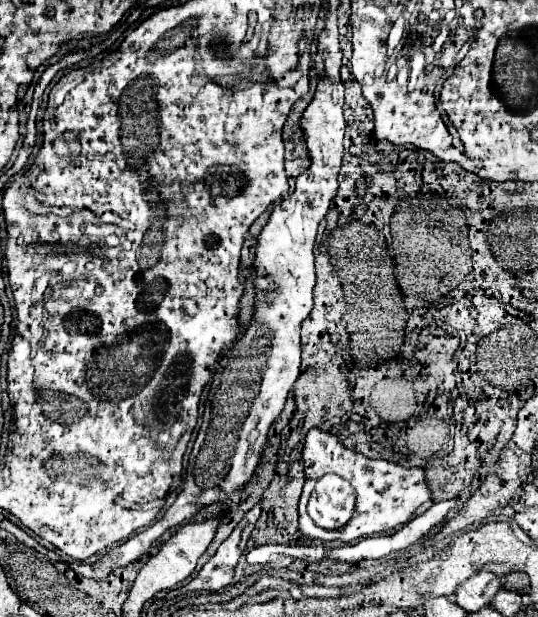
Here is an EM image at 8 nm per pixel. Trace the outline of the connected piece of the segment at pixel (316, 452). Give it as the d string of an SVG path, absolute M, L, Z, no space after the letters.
M312 427L306 435L304 449L302 449L302 461L304 461L304 475L306 479L318 481L324 473L332 471L350 481L358 495L358 507L352 515L350 523L346 527L328 531L320 529L312 523L306 511L300 511L300 533L304 539L320 539L320 541L344 541L350 543L354 539L364 537L376 537L380 533L392 531L398 525L410 521L410 515L428 499L432 499L432 491L426 483L426 469L424 467L402 467L390 461L382 459L366 459L364 455L356 453L354 449L348 449L336 435L330 431L322 431L320 427Z

